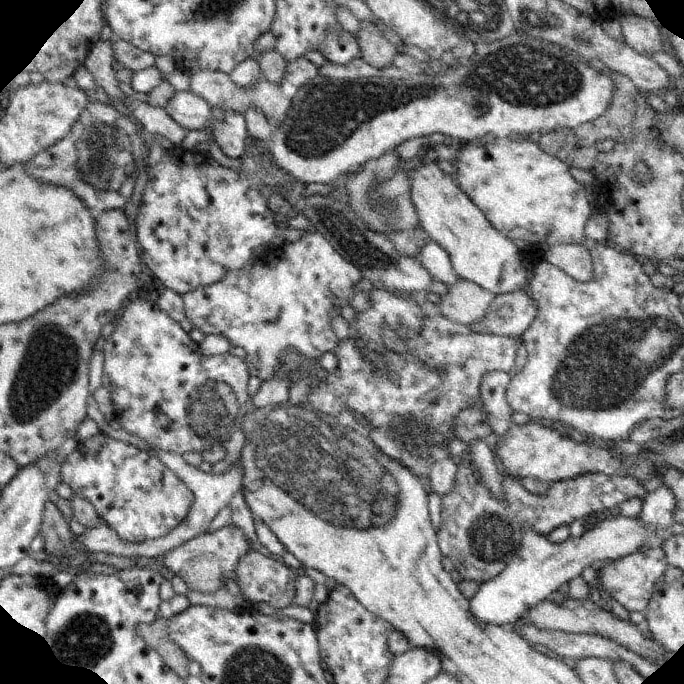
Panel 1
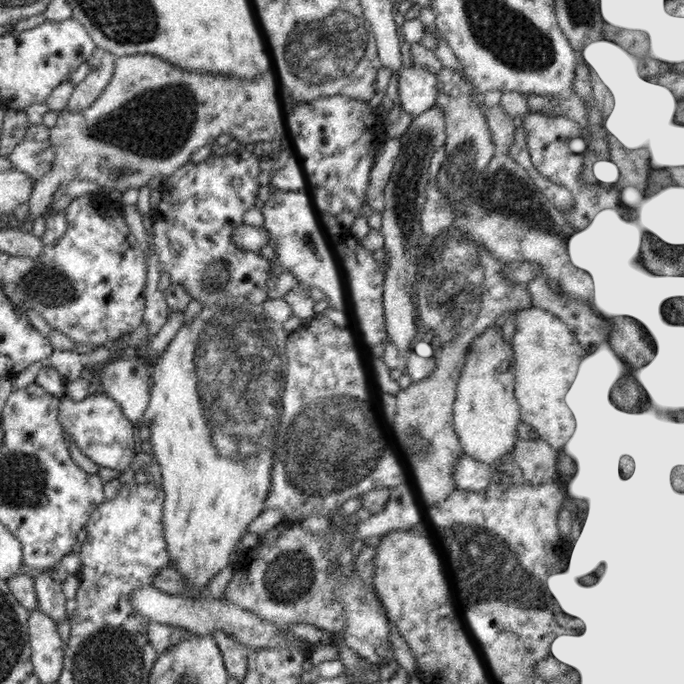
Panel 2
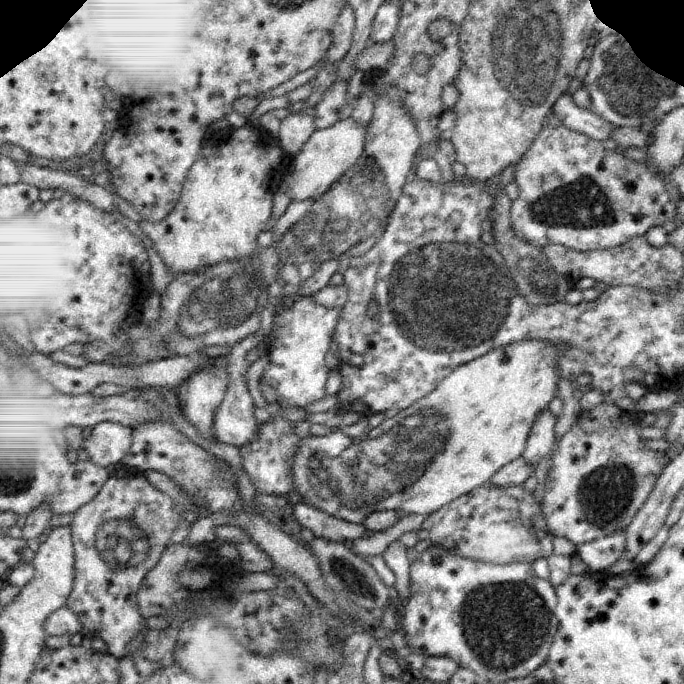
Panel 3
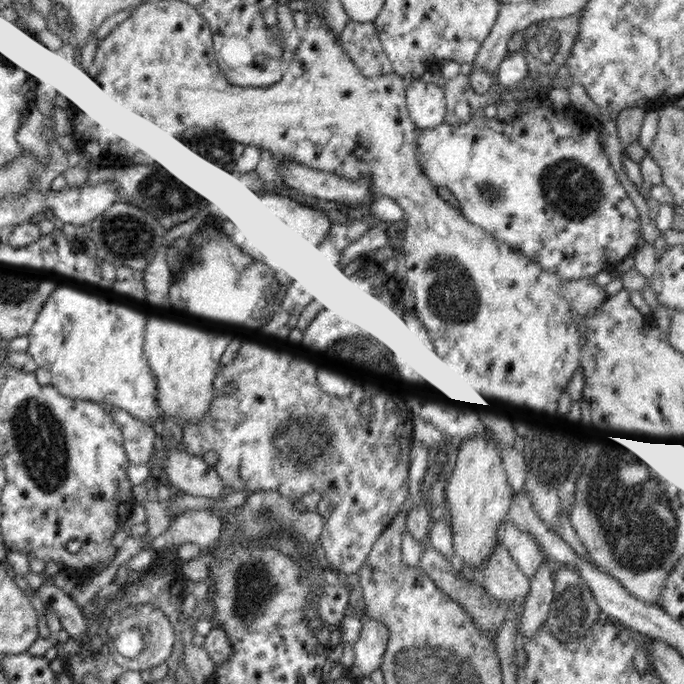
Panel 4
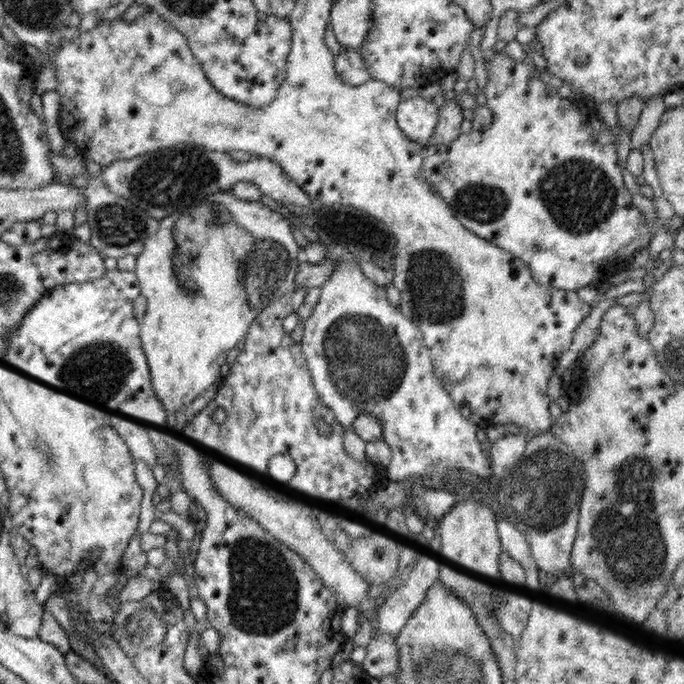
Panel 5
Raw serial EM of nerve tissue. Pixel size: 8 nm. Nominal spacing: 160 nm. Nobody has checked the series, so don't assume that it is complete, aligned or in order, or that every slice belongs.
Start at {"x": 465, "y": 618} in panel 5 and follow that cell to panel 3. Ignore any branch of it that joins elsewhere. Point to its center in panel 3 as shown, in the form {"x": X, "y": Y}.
{"x": 529, "y": 20}

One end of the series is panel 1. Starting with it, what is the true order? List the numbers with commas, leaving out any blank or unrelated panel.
1, 2, 3, 4, 5

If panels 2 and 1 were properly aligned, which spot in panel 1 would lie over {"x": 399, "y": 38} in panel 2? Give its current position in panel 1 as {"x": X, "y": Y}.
{"x": 143, "y": 101}

